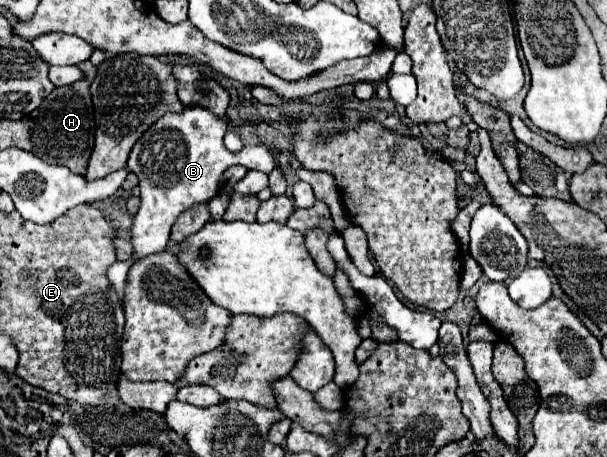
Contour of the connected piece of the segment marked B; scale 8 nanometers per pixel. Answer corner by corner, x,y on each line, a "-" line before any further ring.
186,107
182,113
166,113
160,117
160,121
156,121
156,125
152,125
152,129
148,129
148,133
144,133
144,137
134,145
128,157
128,169
140,179
142,199
132,227
134,255
132,261
116,261
108,269
108,279
120,297
124,293
130,265
150,253
164,251
176,217
184,209
190,209
190,205
208,203
212,197
216,197
220,177
228,167
244,165
246,169
256,169
262,173
270,173
276,167
274,155
266,145
246,145
240,153
230,153
222,141
224,133
224,119
212,115
204,107

